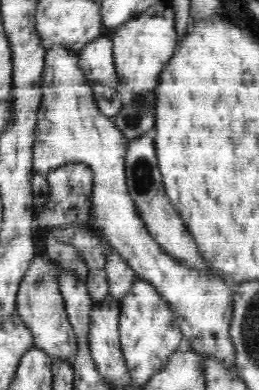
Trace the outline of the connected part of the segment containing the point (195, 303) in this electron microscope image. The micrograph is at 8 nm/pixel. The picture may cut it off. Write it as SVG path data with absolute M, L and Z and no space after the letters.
M50 47L46 49L44 57L44 69L42 69L42 101L37 113L37 135L33 147L33 174L31 188L34 196L34 215L48 201L50 188L48 178L51 171L57 170L68 164L83 163L90 166L93 171L92 187L92 214L94 223L90 228L100 233L102 240L108 242L119 255L133 269L137 278L150 282L159 295L167 301L178 320L182 330L185 343L188 343L194 351L204 355L213 355L216 359L222 359L222 364L230 368L234 374L237 373L234 355L236 348L230 340L230 321L232 321L233 299L235 298L234 288L226 285L226 282L219 276L207 273L203 269L191 269L183 265L181 261L171 257L161 246L150 236L146 230L142 218L138 213L134 200L128 193L125 174L125 155L130 140L124 136L122 131L116 127L111 118L105 116L97 106L93 96L93 83L86 79L85 73L79 64L78 52L70 51L69 47Z

